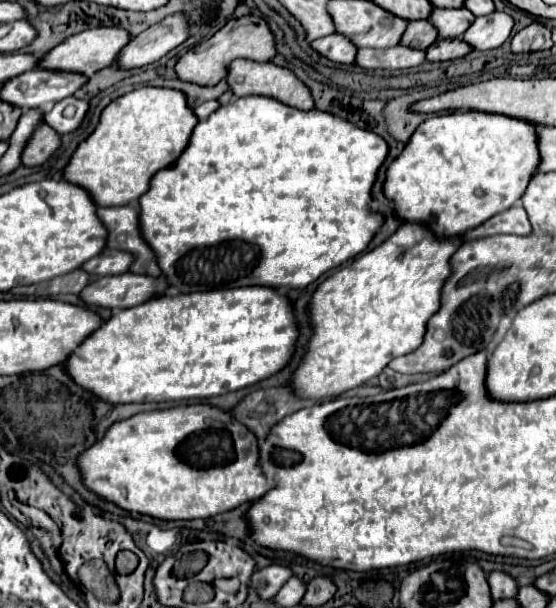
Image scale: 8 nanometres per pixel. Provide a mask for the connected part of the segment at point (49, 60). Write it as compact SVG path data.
M121 28L83 30L79 34L73 34L73 36L65 38L61 44L57 44L45 56L41 56L39 62L37 62L37 68L53 70L53 72L57 70L57 72L75 72L75 74L91 76L91 74L107 68L109 64L113 64L113 60L117 58L121 46L125 46L127 40L129 40L129 32L121 30Z

